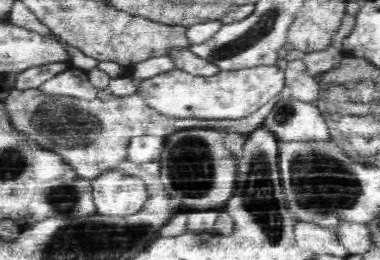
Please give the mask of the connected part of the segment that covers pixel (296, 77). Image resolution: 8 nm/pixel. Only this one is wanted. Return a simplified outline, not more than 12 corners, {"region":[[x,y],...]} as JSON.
{"region":[[300,60],[289,61],[285,86],[292,99],[316,103],[319,83],[305,75]]}

